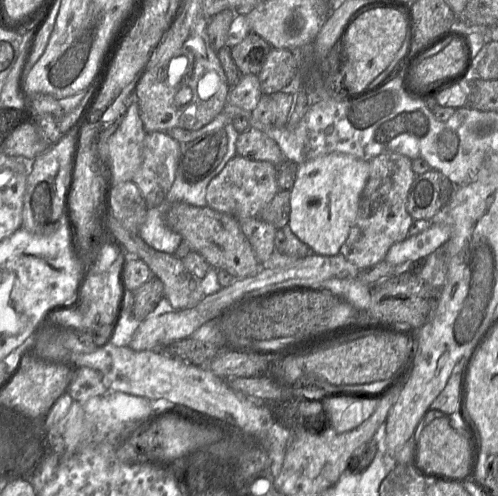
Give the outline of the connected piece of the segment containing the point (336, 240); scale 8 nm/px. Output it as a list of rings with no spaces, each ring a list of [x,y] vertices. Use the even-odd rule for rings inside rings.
[[[331,153],[299,164],[291,188],[289,223],[292,232],[318,255],[338,255],[353,226],[370,162],[343,153]]]

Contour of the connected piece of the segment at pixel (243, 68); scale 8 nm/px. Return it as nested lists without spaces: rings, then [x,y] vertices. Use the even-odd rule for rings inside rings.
[[[250,33],[232,47],[232,57],[243,75],[258,75],[272,49],[264,38]]]

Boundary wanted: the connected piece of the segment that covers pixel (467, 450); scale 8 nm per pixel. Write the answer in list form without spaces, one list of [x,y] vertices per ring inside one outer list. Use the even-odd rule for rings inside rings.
[[[446,417],[436,418],[422,429],[413,463],[419,471],[428,474],[465,478],[470,474],[473,463],[472,439],[460,423],[450,421]]]

